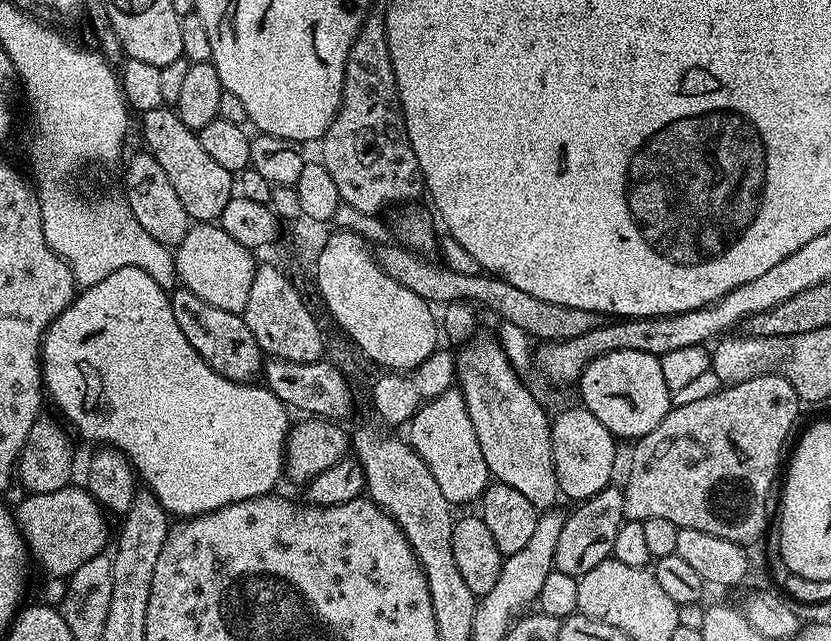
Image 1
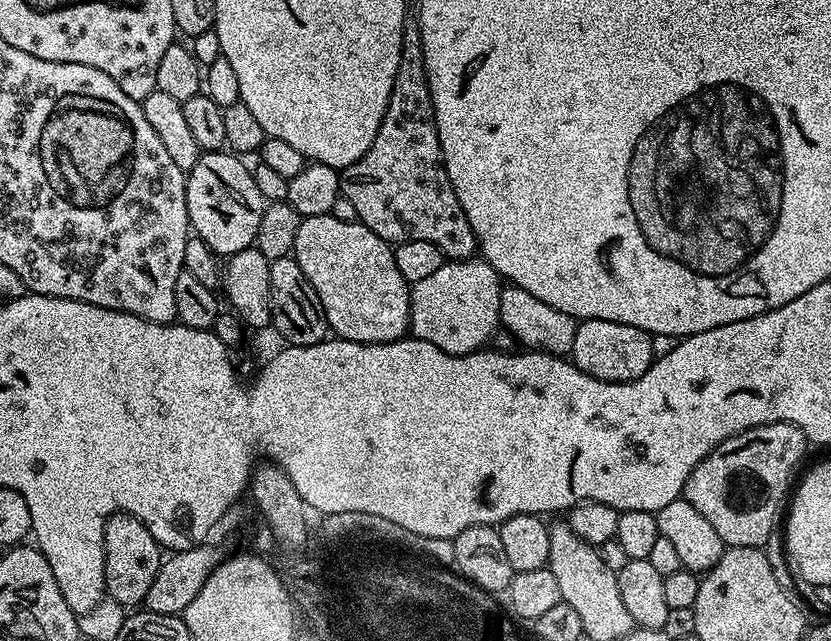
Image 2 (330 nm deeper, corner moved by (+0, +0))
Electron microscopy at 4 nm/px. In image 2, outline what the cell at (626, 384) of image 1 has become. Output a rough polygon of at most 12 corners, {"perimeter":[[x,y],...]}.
{"perimeter":[[609,320],[577,323],[570,359],[599,380],[652,365],[652,337]]}

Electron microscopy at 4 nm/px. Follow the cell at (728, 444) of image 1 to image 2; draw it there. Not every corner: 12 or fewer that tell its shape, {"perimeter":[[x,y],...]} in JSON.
{"perimeter":[[794,424],[734,434],[688,500],[725,546],[764,548],[806,445]]}

